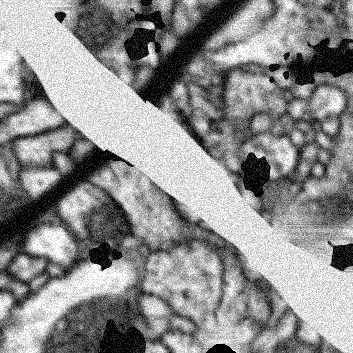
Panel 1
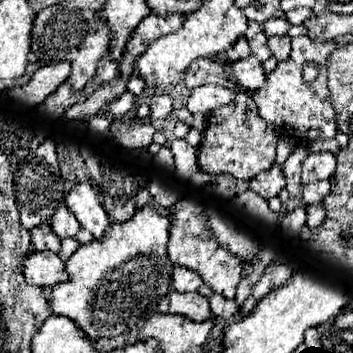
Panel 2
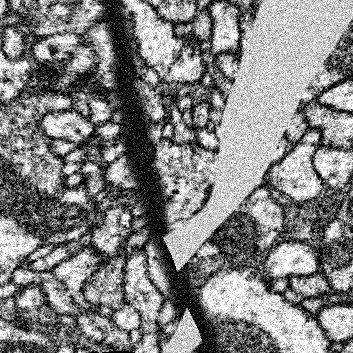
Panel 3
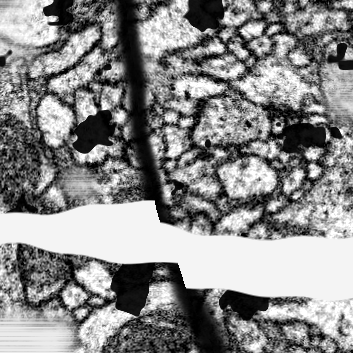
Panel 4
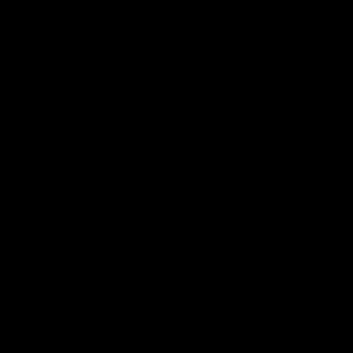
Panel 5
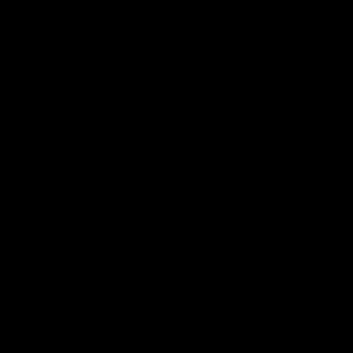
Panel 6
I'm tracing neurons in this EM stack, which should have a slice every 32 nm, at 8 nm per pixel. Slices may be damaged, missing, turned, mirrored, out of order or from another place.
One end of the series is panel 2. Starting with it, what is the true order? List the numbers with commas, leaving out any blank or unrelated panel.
2, 4, 1, 3

